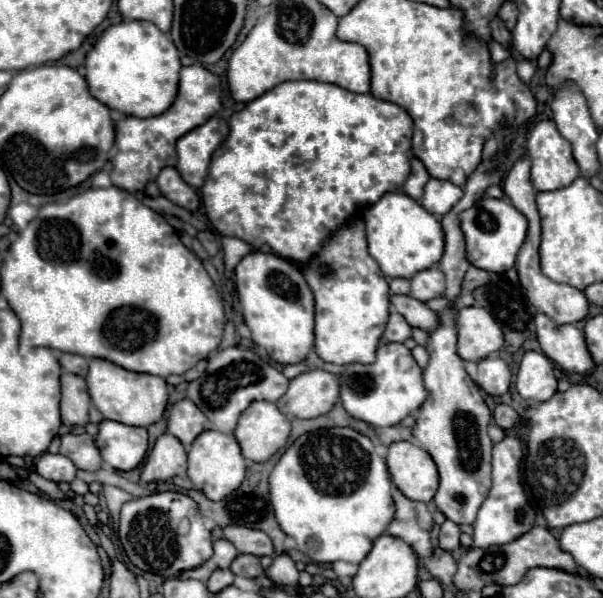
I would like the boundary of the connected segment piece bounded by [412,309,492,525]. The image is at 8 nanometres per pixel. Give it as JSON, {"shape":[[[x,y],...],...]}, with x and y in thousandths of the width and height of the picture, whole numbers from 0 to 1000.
{"shape":[[[730,520],[730,530],[733,543],[723,557],[713,557],[713,574],[706,580],[713,587],[713,607],[703,617],[703,644],[713,661],[693,684],[683,727],[693,734],[697,747],[716,761],[726,781],[730,814],[720,828],[723,848],[756,878],[786,878],[789,858],[816,811],[816,734],[806,724],[813,687],[793,644],[776,630],[756,590],[753,520]]]}

